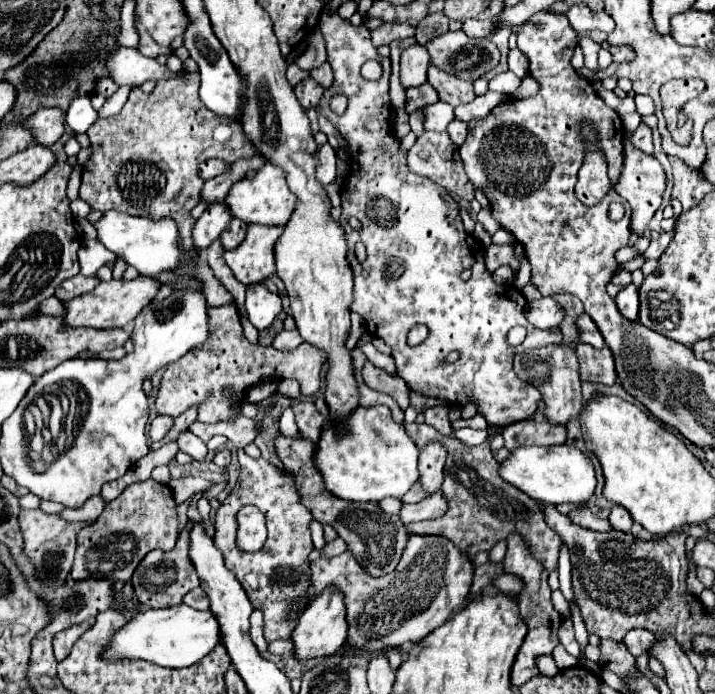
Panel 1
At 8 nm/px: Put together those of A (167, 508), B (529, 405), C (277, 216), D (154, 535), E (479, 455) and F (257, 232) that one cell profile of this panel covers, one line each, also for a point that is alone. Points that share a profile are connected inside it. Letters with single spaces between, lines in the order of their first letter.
A D
B
C
E
F

